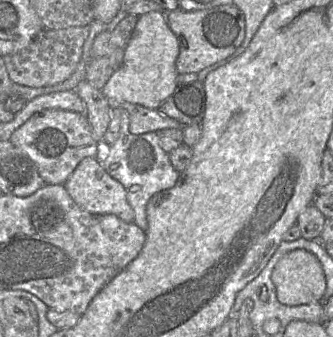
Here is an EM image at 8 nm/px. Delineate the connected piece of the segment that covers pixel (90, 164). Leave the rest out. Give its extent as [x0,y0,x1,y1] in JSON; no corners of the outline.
[63,157,134,223]

